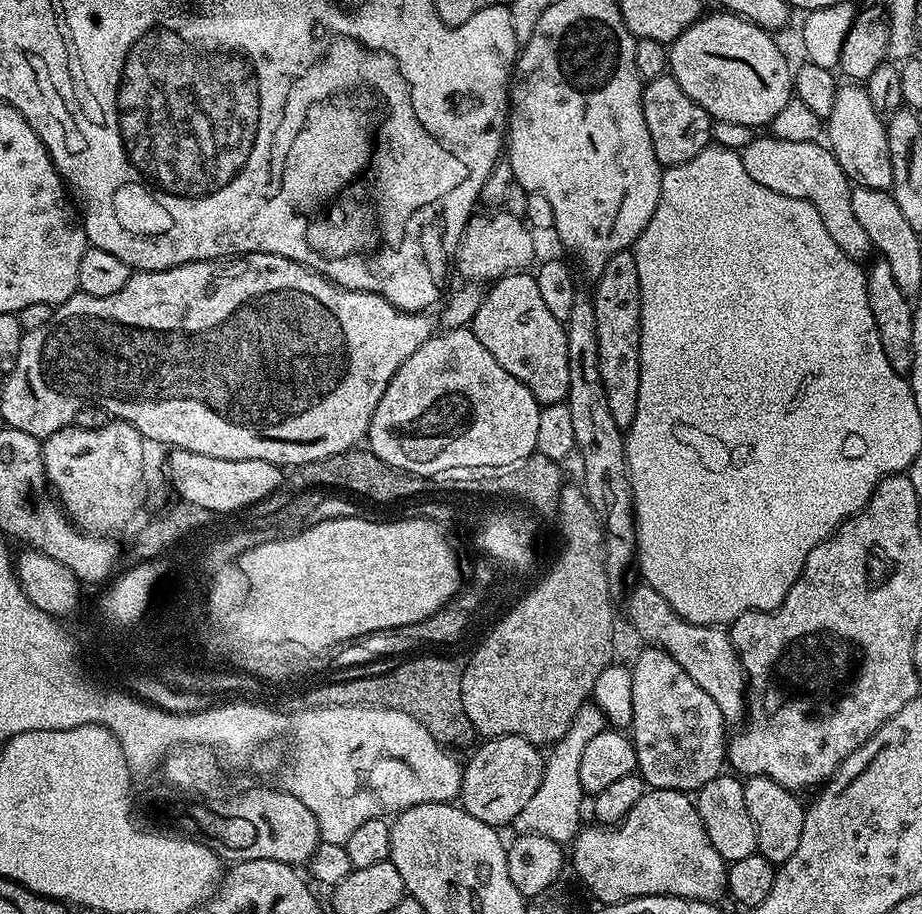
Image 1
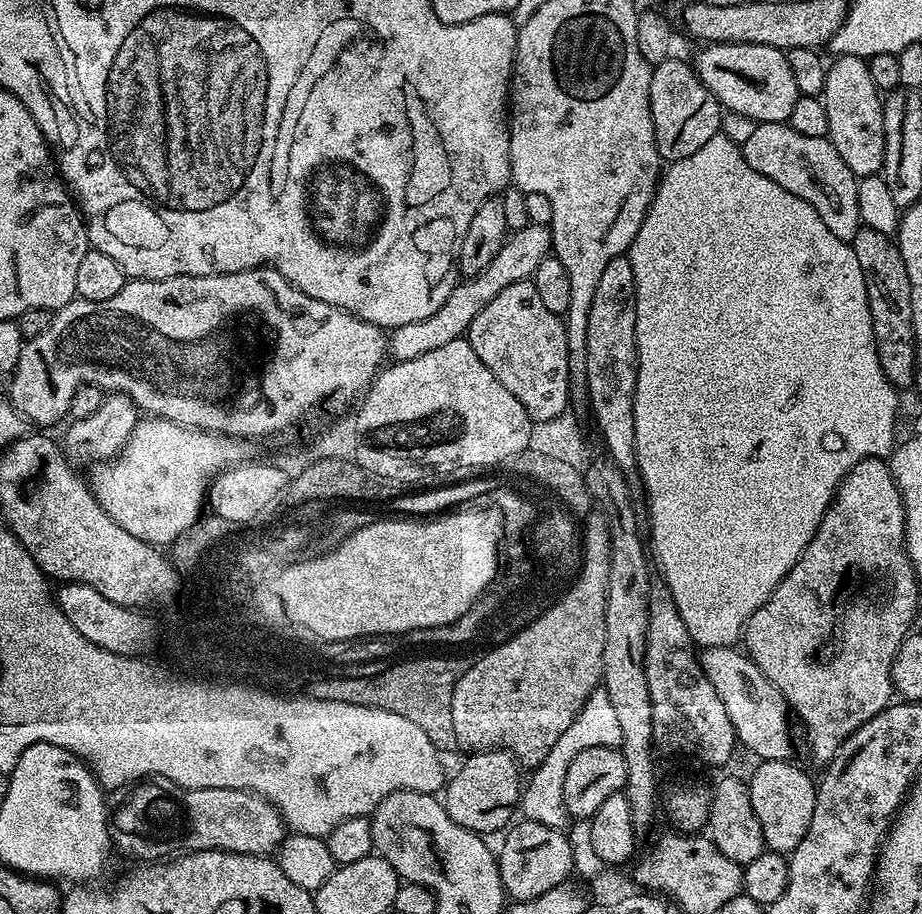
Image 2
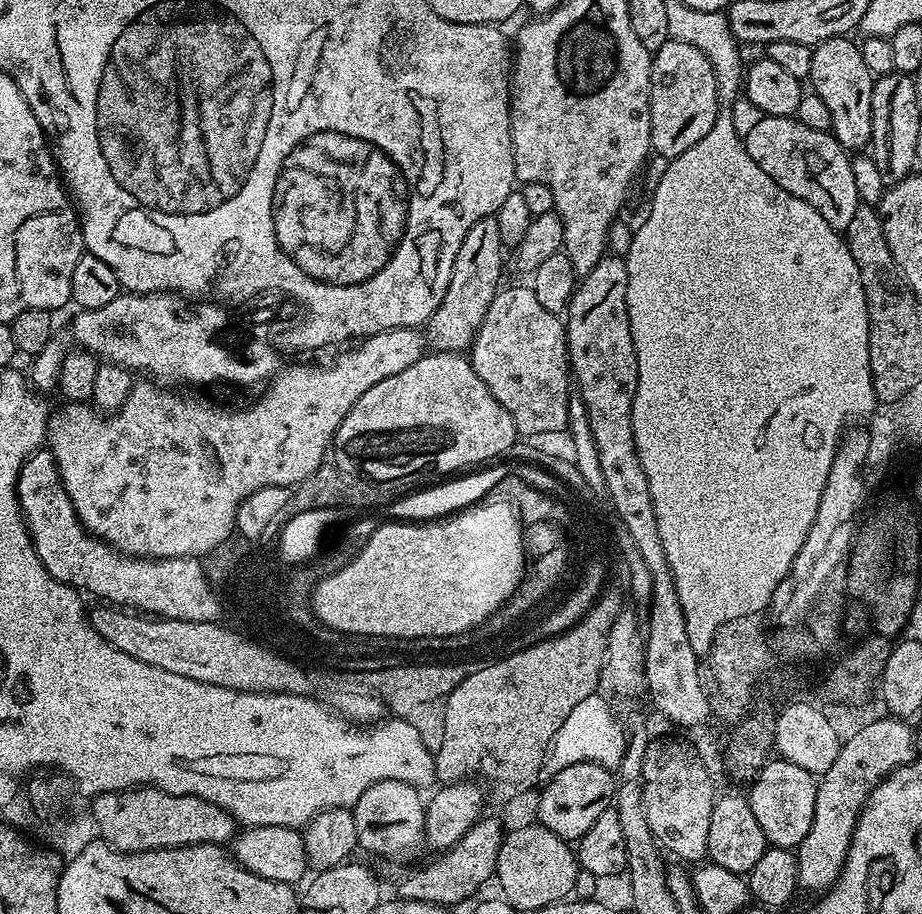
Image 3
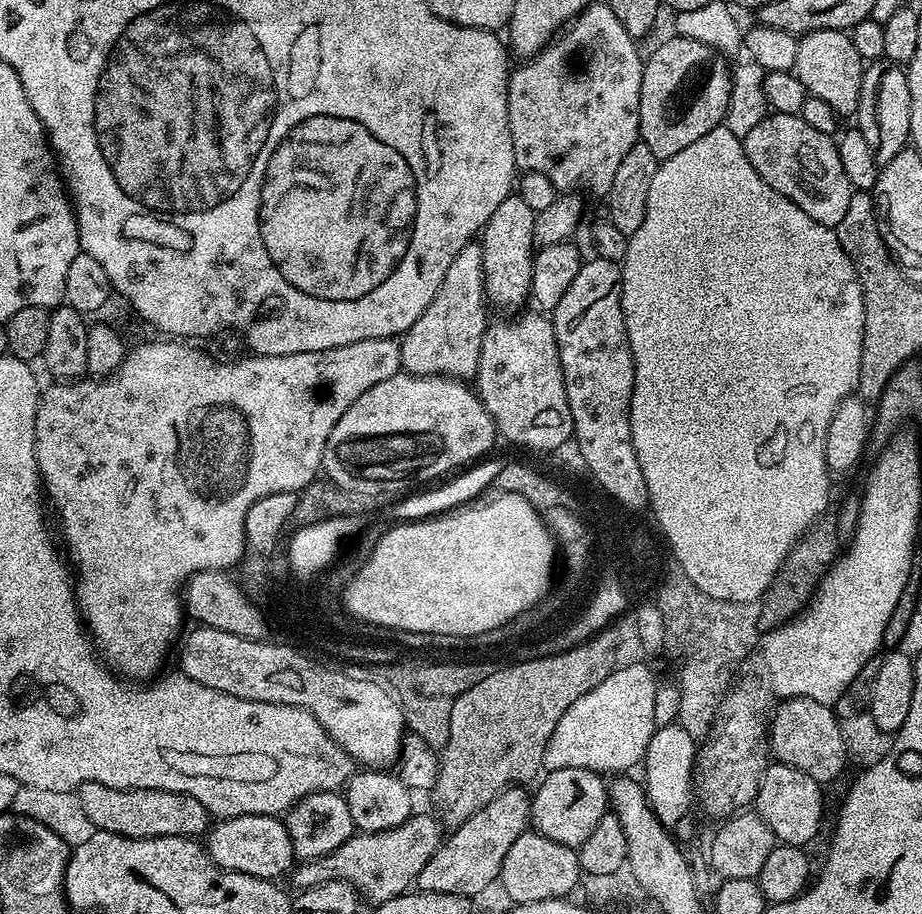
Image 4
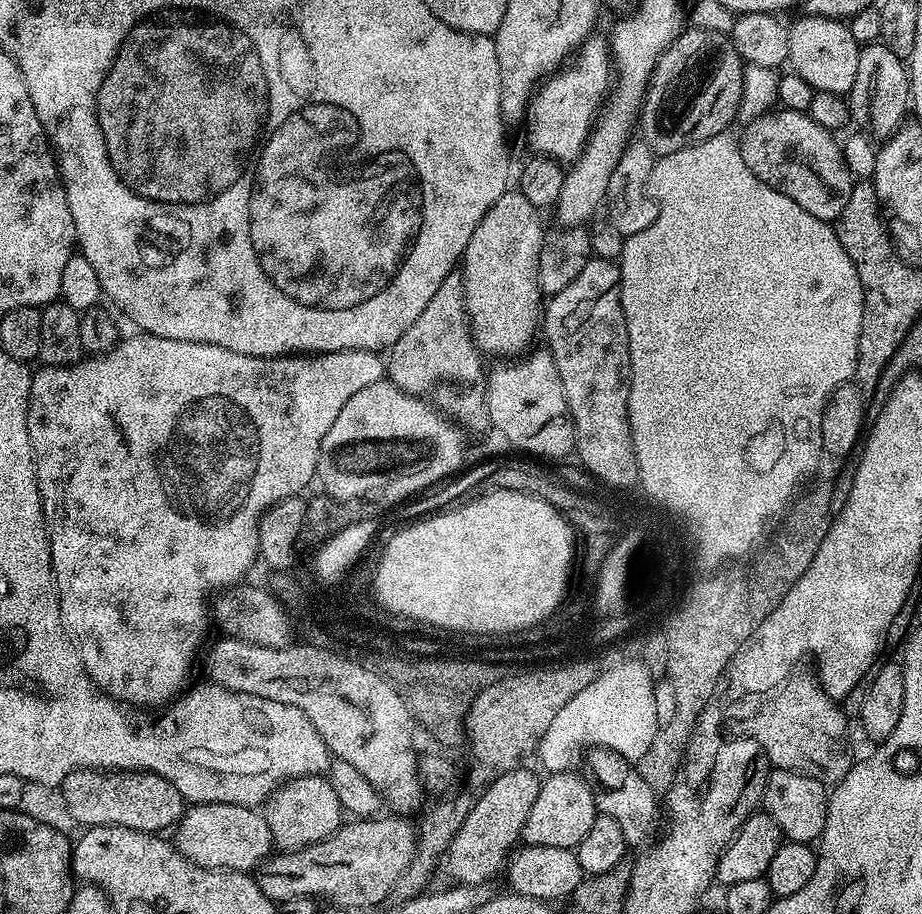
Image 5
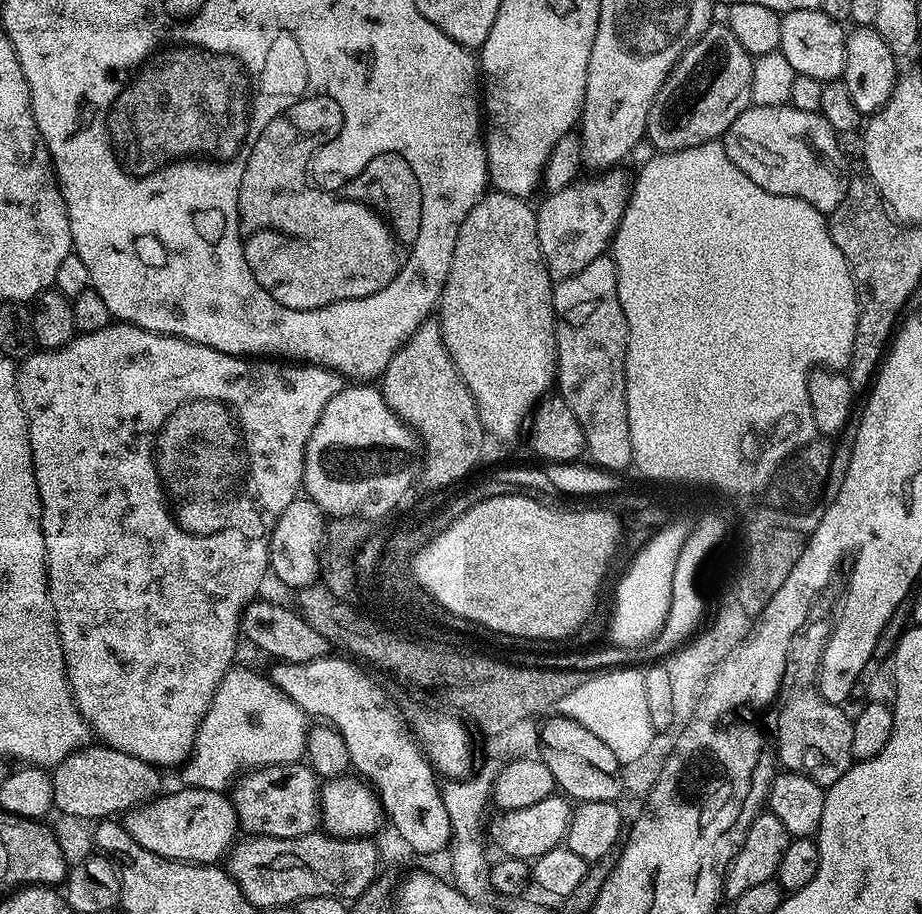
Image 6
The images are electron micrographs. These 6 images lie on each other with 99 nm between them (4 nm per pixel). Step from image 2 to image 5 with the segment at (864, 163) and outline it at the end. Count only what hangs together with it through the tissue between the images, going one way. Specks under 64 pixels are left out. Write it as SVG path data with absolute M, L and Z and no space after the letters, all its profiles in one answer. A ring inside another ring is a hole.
M801 15L801 20L791 21L788 29L790 50L788 64L817 92L833 92L844 96L854 86L854 74L858 74L858 54L861 45L850 34L843 19L831 20L825 16Z

